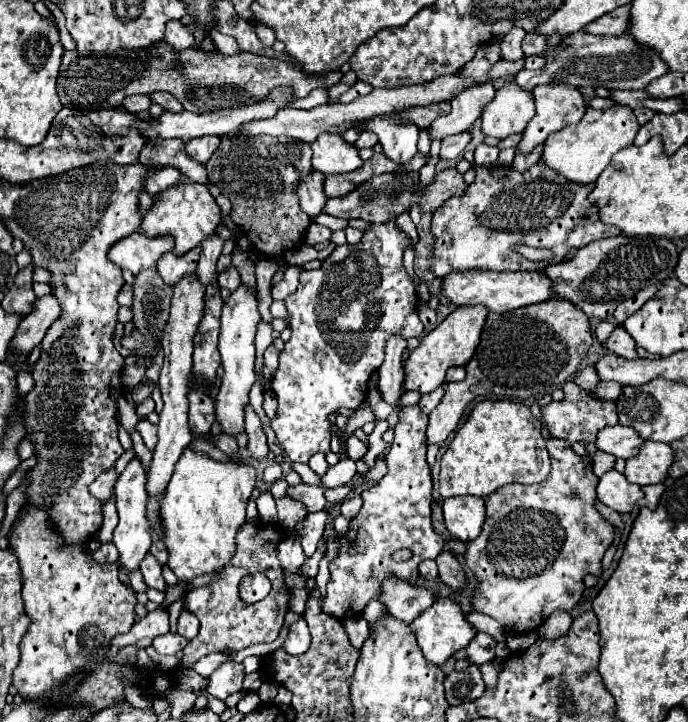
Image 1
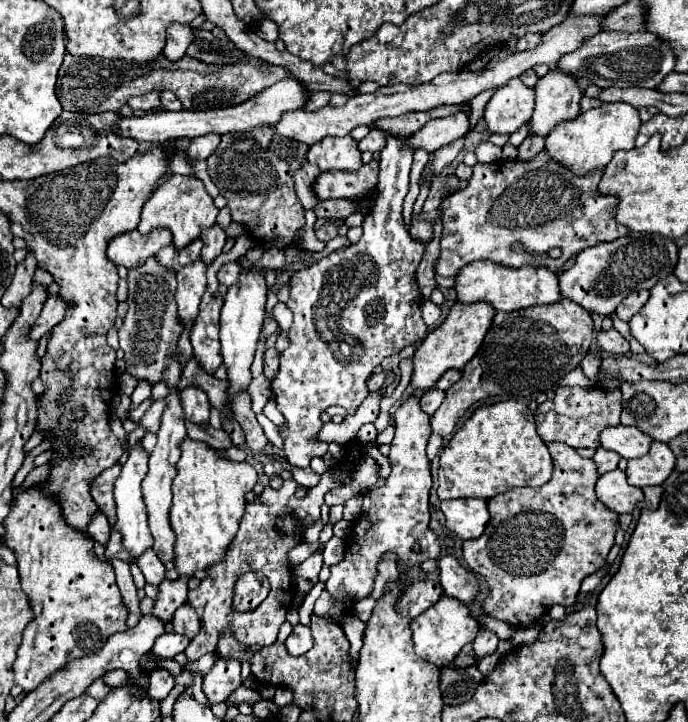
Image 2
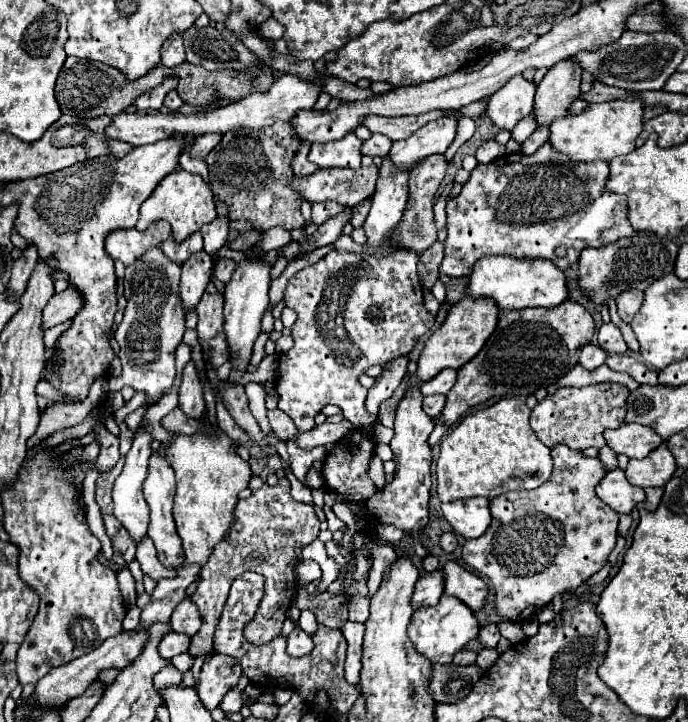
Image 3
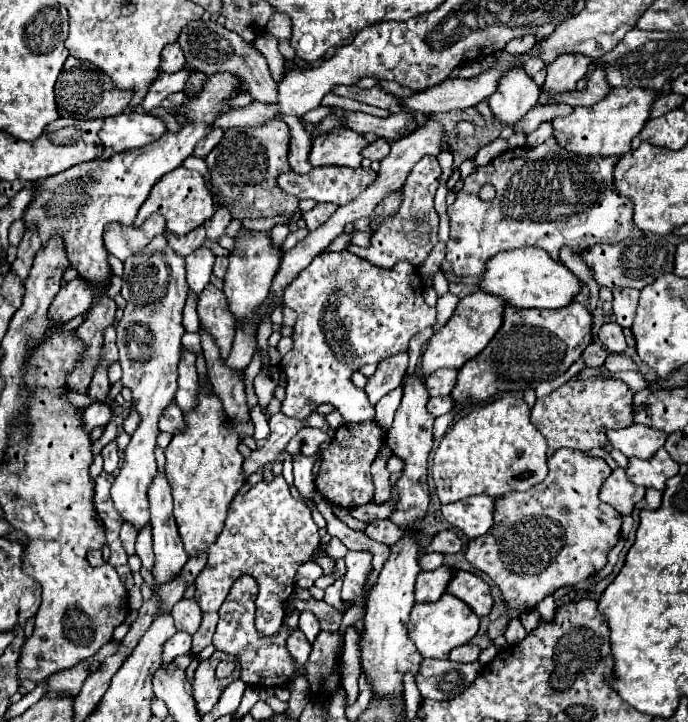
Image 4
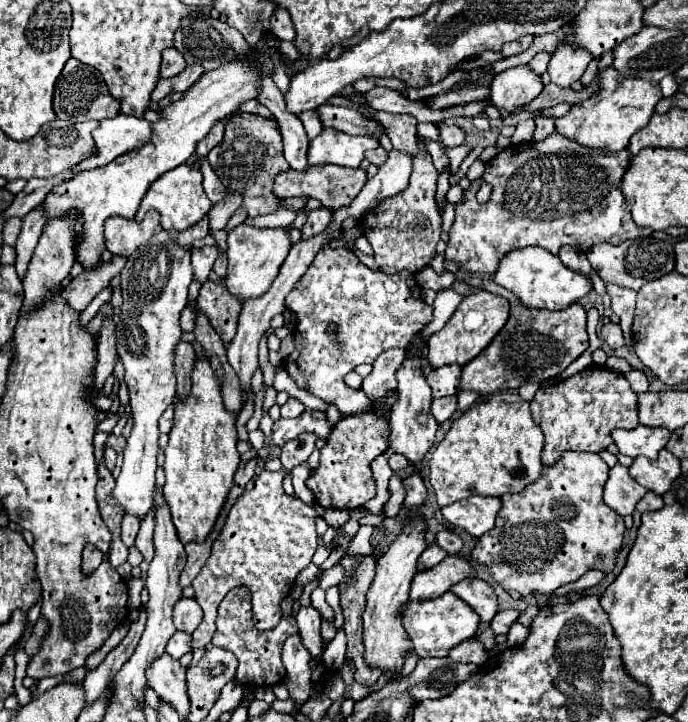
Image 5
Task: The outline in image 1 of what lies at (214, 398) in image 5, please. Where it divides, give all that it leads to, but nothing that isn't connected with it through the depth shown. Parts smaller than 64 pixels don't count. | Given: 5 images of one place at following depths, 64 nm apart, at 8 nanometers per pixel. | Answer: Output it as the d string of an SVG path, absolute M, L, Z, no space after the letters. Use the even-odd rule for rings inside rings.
M184 450L160 504L162 540L168 548L168 568L182 582L220 572L236 552L236 532L246 522L246 504L256 486L252 466L216 462L206 454Z

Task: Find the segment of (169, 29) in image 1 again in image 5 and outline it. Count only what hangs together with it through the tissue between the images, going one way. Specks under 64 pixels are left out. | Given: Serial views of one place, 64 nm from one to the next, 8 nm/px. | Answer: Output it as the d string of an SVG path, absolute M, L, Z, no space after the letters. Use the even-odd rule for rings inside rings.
M174 46L166 48L162 52L162 68L160 68L162 78L172 78L172 76L180 74L184 68L186 68L186 60L184 60L182 52L178 52Z

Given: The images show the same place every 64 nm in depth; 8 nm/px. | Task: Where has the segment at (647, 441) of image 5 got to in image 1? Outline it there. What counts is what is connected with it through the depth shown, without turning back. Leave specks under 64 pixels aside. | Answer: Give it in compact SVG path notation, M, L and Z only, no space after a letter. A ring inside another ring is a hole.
M616 424L616 426L608 426L598 432L596 448L612 454L616 458L628 460L638 454L642 442L644 442L644 438L640 438L640 434L636 430Z

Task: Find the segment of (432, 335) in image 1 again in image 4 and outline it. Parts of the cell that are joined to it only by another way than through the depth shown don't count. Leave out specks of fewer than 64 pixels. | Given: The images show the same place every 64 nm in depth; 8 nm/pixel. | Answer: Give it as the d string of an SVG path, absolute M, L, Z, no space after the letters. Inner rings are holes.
M474 292L462 298L452 314L452 318L428 340L426 352L422 354L422 372L430 374L440 368L462 368L470 358L474 358L492 340L494 332L502 324L504 304L496 296L484 296L484 292Z

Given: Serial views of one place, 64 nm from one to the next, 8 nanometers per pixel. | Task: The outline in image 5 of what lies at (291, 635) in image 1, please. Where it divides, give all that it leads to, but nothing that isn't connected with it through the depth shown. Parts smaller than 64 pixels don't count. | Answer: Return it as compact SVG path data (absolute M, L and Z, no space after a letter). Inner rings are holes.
M294 634L286 640L282 660L286 666L284 684L288 686L290 698L302 706L312 696L312 682L310 682L310 652L300 640L300 634Z

